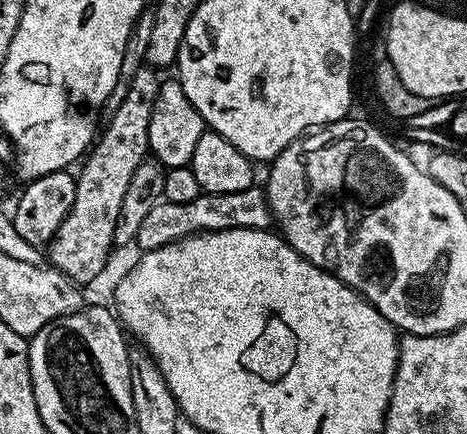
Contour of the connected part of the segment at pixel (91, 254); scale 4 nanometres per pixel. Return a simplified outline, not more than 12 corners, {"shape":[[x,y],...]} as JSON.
{"shape":[[142,67],[77,169],[49,246],[95,281],[133,171],[149,155],[161,77]]}

